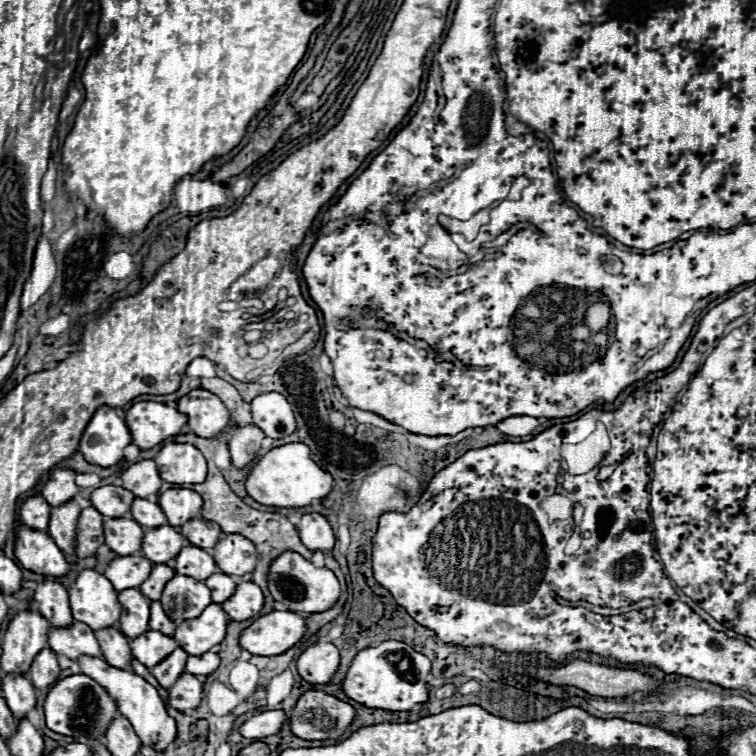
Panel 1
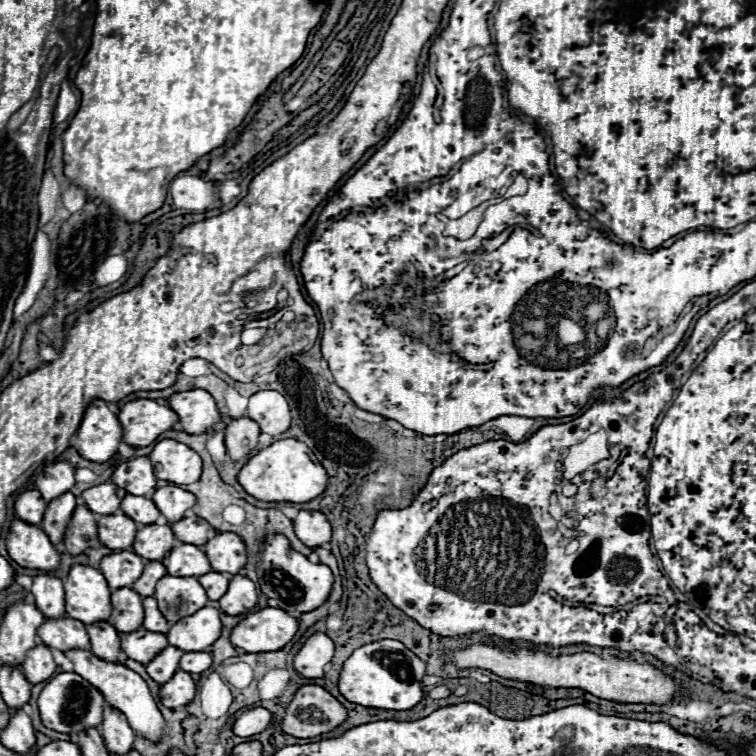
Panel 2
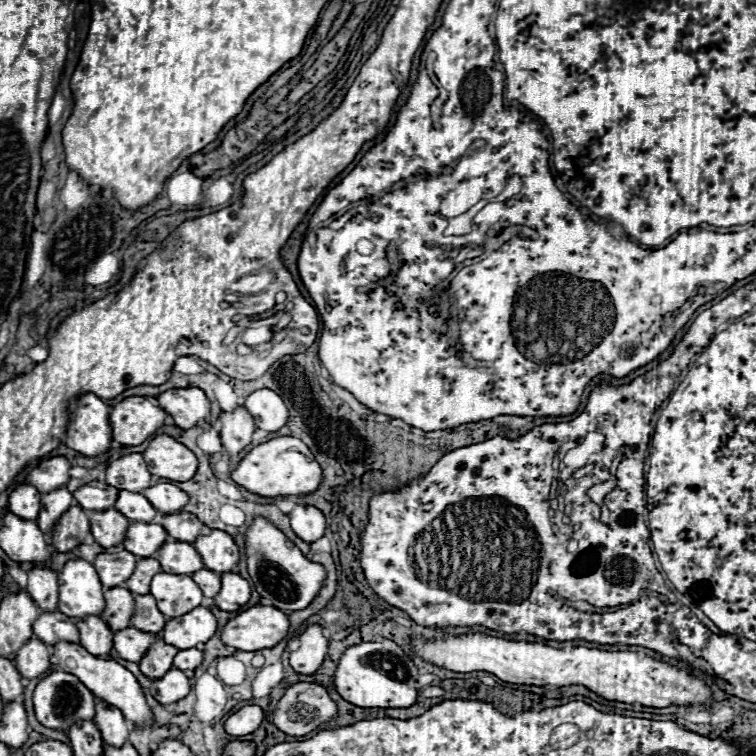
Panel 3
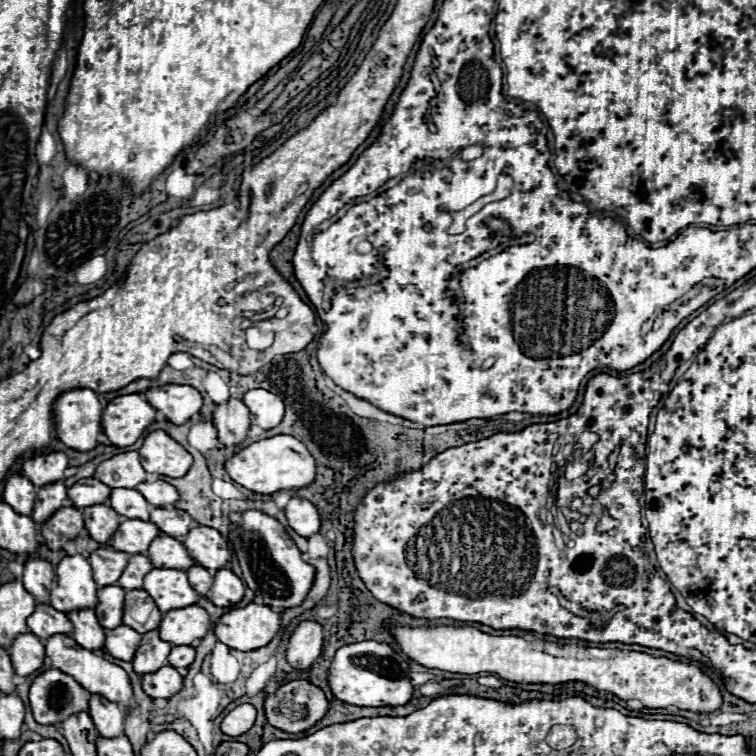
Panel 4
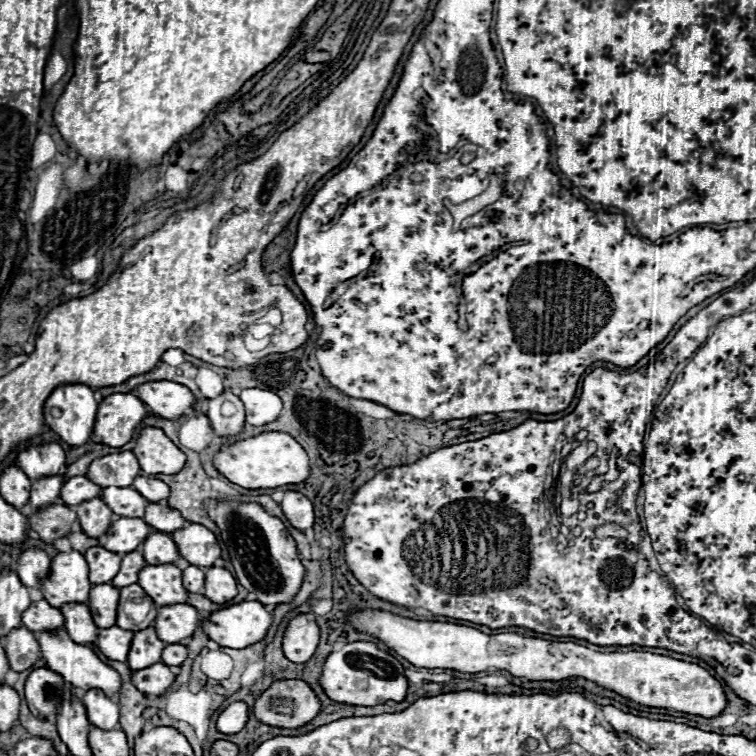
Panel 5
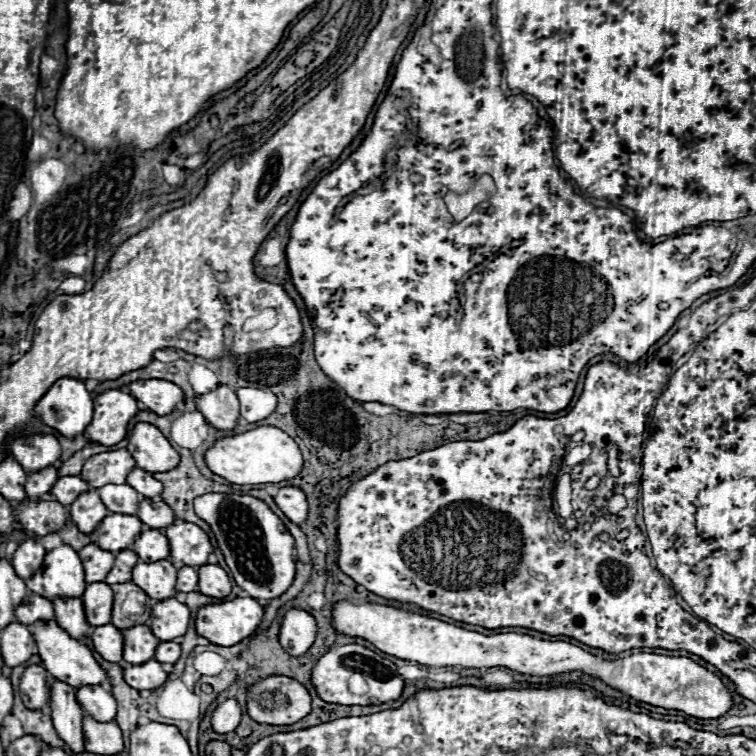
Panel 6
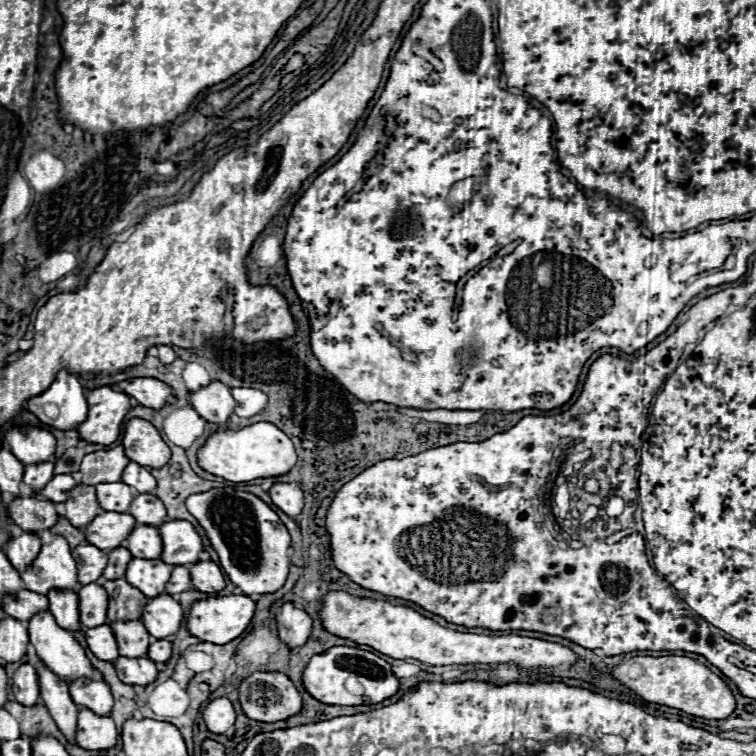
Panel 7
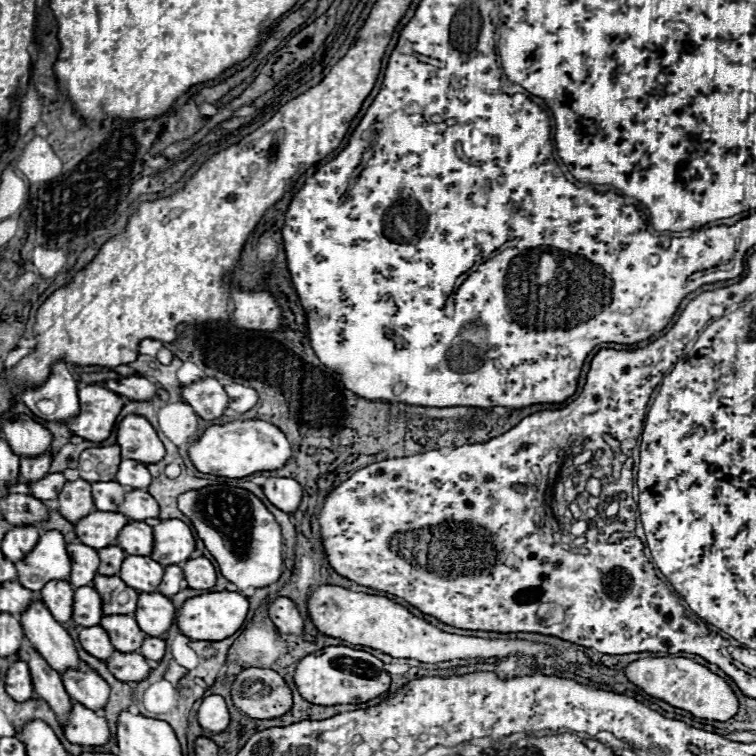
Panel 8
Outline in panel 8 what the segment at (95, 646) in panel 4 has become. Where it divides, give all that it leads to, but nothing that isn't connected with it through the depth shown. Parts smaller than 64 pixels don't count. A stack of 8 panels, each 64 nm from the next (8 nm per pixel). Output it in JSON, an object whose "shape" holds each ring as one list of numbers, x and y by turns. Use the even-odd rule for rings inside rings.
{"shape":[[52,582,42,588,42,600,52,616,66,624,72,620,72,604,74,604,74,588,68,582]]}

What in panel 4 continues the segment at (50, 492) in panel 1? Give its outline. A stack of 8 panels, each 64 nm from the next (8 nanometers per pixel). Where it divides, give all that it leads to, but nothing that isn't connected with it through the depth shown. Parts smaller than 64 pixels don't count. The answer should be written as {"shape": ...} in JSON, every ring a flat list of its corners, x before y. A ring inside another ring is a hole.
{"shape":[[50,452,50,454,34,454,30,460,22,464,24,476,34,486,46,486,54,484,58,480,64,480,64,470,68,468,68,458,62,452]]}

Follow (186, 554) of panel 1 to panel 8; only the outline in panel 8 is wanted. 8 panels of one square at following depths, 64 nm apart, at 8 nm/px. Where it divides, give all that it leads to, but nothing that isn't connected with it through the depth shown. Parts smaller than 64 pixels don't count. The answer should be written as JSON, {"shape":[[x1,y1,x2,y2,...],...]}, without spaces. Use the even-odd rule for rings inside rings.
{"shape":[[136,522,128,524,128,528,124,528,124,532,118,536,118,546,122,546,124,552,132,556,150,556,154,550,152,526]]}

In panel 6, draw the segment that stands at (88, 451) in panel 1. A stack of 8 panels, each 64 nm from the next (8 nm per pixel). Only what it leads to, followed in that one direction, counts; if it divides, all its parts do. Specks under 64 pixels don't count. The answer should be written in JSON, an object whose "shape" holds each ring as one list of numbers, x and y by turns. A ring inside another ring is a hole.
{"shape":[[60,378,36,404,36,414,46,426,56,428,64,438,82,436,92,422,92,394,80,380]]}

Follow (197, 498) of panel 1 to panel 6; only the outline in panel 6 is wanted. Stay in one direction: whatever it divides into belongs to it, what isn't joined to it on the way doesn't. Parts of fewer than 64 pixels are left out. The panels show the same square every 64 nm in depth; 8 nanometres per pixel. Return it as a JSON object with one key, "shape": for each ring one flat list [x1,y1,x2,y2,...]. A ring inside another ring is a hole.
{"shape":[[134,468,126,480,132,488,136,488,136,492,140,492,142,496,146,498,154,498,154,496,160,496,164,486,160,480,156,480,150,472,144,472,140,468]]}

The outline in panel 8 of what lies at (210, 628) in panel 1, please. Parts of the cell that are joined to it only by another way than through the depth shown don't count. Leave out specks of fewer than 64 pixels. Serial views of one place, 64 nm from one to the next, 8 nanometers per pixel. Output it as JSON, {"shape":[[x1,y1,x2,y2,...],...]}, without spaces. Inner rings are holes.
{"shape":[[142,592,138,598,138,610,134,618,148,636,160,638,176,622,176,606,172,604,170,598,166,598,160,592,154,594]]}

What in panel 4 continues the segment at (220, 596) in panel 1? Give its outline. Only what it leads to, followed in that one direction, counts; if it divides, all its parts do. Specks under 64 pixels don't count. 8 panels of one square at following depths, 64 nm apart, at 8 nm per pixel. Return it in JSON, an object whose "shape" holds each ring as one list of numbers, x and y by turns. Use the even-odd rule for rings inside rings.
{"shape":[[202,566,190,568,188,570,188,580,196,588,196,592,200,592,202,596,206,596,212,590,212,584,214,584,214,576,210,574,210,570,206,570]]}

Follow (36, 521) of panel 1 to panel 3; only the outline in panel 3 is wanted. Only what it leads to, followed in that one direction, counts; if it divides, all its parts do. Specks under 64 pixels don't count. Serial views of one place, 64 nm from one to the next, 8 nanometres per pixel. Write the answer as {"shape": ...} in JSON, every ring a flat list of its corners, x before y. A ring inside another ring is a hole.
{"shape":[[16,484,16,488,10,490,10,510,26,520,36,522,40,512,40,492,32,488,30,484]]}

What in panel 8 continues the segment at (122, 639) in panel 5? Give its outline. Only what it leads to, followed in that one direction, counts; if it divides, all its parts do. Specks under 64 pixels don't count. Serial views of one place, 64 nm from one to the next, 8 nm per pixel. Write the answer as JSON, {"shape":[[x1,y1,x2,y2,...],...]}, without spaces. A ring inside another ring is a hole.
{"shape":[[90,626,90,628,82,628,80,630,80,644,86,652,90,652,92,656,96,656,98,660,108,660,116,648,110,642,108,632,102,626]]}

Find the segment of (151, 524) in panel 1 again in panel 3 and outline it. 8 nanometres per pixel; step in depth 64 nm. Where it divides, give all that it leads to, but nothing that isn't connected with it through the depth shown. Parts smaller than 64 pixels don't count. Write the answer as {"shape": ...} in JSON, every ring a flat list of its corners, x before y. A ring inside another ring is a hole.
{"shape":[[122,490,118,494,116,510,122,512,124,516,128,516,128,520,132,520,132,522,152,522,158,514,158,510,148,502,146,496,126,492,126,490]]}

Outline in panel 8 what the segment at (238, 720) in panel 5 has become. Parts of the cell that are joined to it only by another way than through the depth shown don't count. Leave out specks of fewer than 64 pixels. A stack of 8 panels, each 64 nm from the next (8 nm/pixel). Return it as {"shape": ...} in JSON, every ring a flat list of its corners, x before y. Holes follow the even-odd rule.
{"shape":[[206,696,198,708,198,722,202,728,220,734,230,726,230,712,222,696]]}

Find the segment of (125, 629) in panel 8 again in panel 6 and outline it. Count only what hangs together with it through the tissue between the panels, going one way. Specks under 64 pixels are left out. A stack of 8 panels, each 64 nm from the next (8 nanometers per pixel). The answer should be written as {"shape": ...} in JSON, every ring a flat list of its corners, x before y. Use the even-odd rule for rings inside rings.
{"shape":[[136,626,122,630,124,632,124,660,130,664,144,664,154,658,160,640,152,636,148,626]]}

